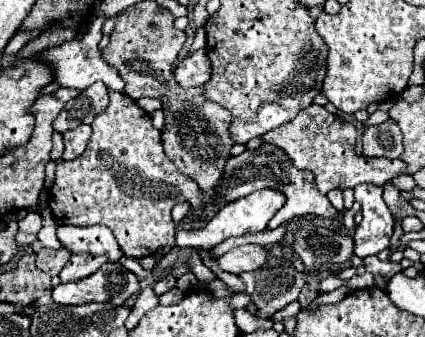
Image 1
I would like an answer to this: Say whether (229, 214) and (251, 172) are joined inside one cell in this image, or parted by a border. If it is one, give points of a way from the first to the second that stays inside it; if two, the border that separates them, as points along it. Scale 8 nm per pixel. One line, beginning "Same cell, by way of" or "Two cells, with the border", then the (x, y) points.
Two cells, with the border (218, 211), (225, 204), (230, 204), (239, 198), (245, 198), (245, 196), (257, 190), (277, 190), (277, 192), (284, 196)

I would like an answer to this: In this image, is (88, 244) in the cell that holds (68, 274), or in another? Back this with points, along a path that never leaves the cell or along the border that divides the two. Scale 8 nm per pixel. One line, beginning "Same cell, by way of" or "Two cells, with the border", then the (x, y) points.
Two cells, with the border (72, 255), (82, 254), (83, 256), (90, 257), (106, 257), (107, 260)

